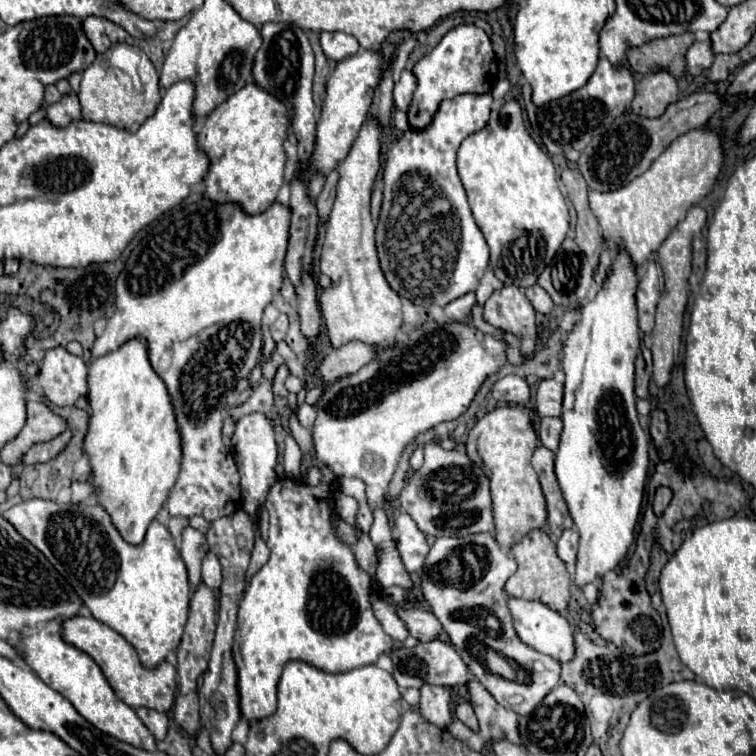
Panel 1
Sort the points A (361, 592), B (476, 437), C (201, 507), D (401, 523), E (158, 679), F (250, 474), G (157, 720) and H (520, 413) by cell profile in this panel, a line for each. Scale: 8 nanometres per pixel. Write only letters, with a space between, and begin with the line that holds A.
A
B H
C
D
E
F
G

